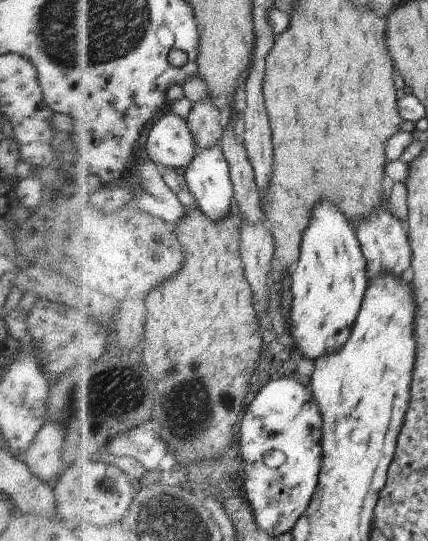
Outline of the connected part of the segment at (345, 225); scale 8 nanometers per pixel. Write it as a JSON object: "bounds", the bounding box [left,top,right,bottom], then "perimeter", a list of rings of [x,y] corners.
{"bounds":[285,202,370,362],"perimeter":[[[324,202],[316,210],[303,242],[302,260],[291,276],[293,303],[285,332],[293,341],[291,354],[297,360],[296,351],[318,362],[327,354],[339,351],[349,340],[370,281],[368,262],[354,229],[350,218],[344,218],[334,204]]]}

